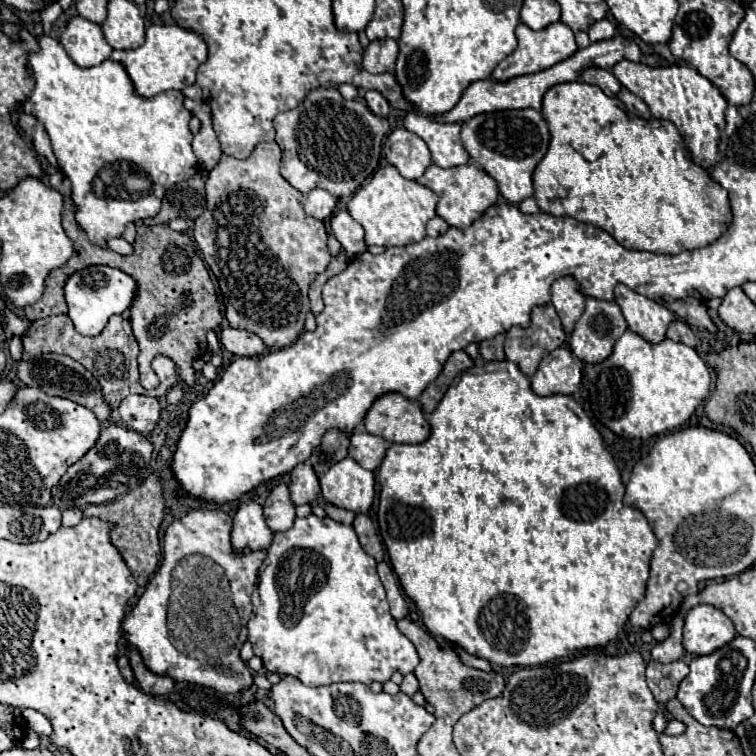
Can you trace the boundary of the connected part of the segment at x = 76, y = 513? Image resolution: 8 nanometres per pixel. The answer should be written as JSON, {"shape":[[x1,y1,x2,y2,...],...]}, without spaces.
{"shape":[[73,507,73,509,65,509,63,511,63,527,73,527,73,525,79,525,83,519,83,513,79,507]]}

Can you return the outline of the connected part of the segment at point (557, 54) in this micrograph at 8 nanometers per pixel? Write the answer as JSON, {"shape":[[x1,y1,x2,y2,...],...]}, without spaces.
{"shape":[[561,21,541,29,541,31,533,31,529,29,527,25,519,23,517,29,517,49,507,55,493,71,491,79,497,79,497,81,505,81,505,79,511,79,511,77,517,77,517,75,527,75,527,73,537,73,537,71,543,71,547,67,553,67,555,63,559,61,565,61,567,57,571,57,575,51,577,51,577,43,575,43,575,33]]}

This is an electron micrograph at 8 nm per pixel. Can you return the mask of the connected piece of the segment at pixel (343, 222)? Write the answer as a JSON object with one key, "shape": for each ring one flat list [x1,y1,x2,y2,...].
{"shape":[[339,211,333,215,331,231,337,237,337,241,343,245,345,255,349,259,355,259,367,251,363,239,363,227,357,221,353,221,353,217,347,211]]}

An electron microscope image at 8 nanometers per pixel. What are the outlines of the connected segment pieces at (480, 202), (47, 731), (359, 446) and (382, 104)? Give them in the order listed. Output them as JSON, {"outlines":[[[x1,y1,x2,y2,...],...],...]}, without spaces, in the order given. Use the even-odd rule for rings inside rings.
{"outlines":[[[471,163,459,165,459,167,449,167,449,169,431,165,417,181,427,185,441,197,437,203,437,215,443,217,451,227,457,227,457,229,465,229,473,221,477,221,491,205,495,205,495,201,499,197,497,181,493,177,489,177,481,167,471,165]],[[25,709,23,711,23,717,27,721,27,727,31,731,35,731,39,737,49,737,51,735,51,723,45,715,41,715,39,711,33,711,33,709]],[[357,431,351,437,349,445,349,457,353,457,361,467,367,467,369,471,375,471,387,451,387,441,383,437,371,435,367,431]],[[371,89,371,91,365,93,365,101,367,101,367,107,369,107,375,115,381,115,381,117,385,117,385,115,389,113,389,109,391,109,389,101,387,101,379,91,375,91,375,89]]]}

